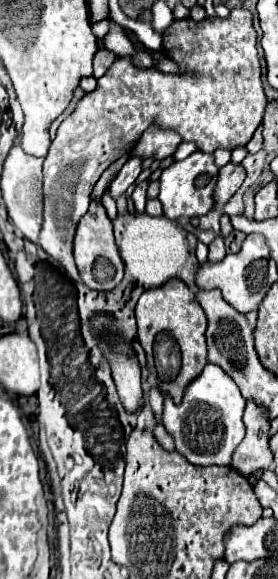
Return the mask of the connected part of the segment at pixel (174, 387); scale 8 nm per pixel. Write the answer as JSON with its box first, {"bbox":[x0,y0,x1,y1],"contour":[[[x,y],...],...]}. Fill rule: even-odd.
{"bbox":[135,279,207,401],"contour":[[[169,279],[165,285],[155,287],[155,289],[147,289],[135,307],[135,317],[137,317],[137,327],[139,327],[139,341],[147,353],[147,361],[153,367],[153,341],[155,335],[161,331],[171,331],[175,335],[175,339],[179,341],[181,347],[181,355],[183,355],[183,365],[179,375],[169,381],[169,383],[159,383],[159,389],[163,393],[169,393],[173,397],[173,401],[179,401],[183,397],[183,389],[189,381],[193,381],[193,377],[197,377],[197,373],[201,373],[201,369],[207,365],[207,343],[205,343],[205,329],[207,329],[207,317],[205,311],[201,309],[201,305],[195,299],[195,293],[181,281],[181,279]]]}

